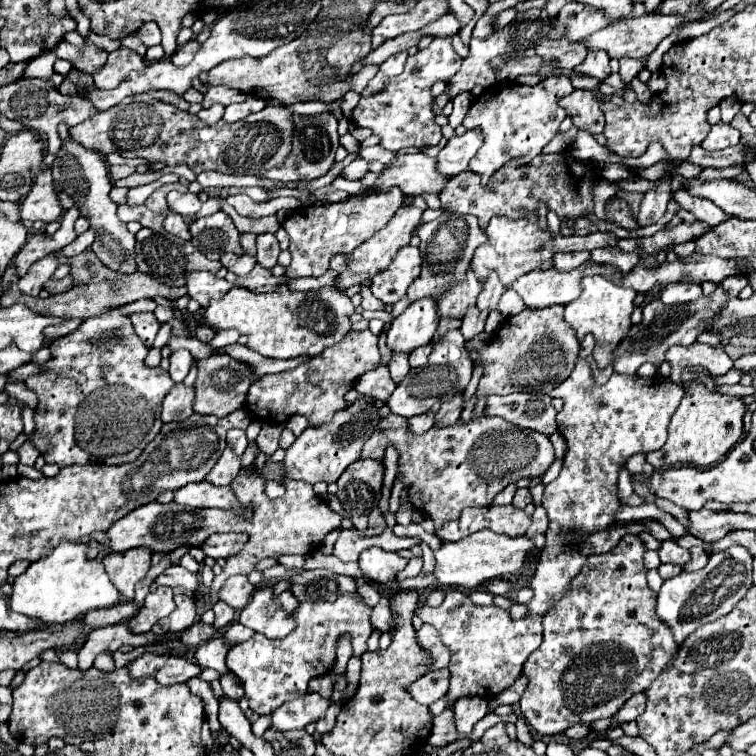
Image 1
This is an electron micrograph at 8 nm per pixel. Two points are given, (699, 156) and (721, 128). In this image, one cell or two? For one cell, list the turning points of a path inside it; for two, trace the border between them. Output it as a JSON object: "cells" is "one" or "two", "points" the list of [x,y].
{"cells":"two","points":[[700,145],[707,151],[716,151],[726,149],[727,147],[734,147],[740,142]]}

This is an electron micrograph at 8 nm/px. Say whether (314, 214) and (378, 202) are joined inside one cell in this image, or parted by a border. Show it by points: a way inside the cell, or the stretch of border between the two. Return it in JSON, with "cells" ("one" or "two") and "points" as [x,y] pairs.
{"cells":"one","points":[[346,206]]}

